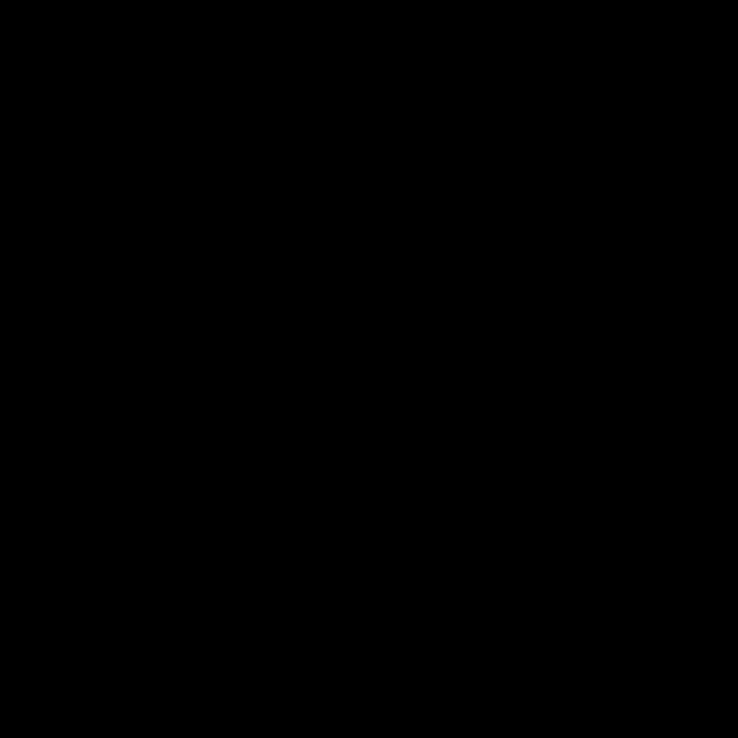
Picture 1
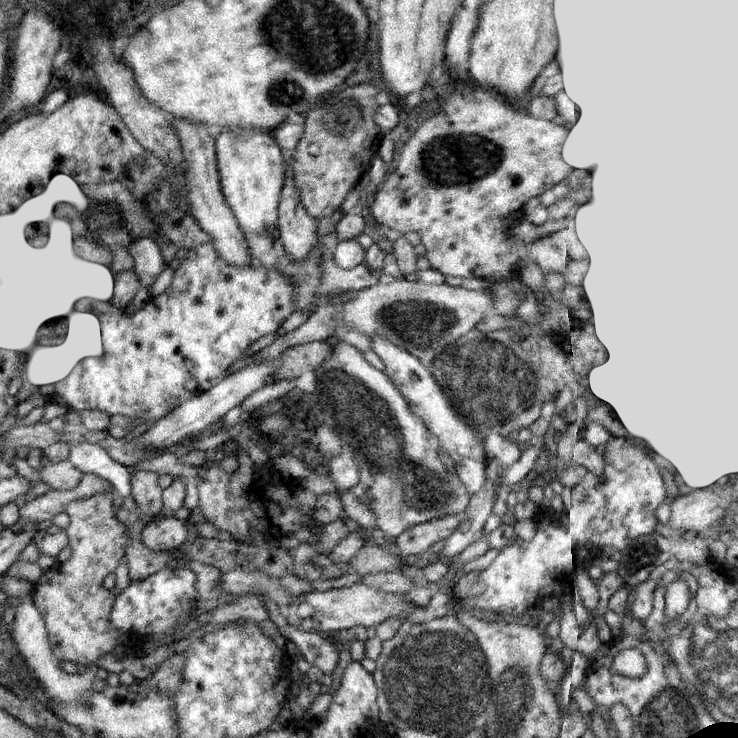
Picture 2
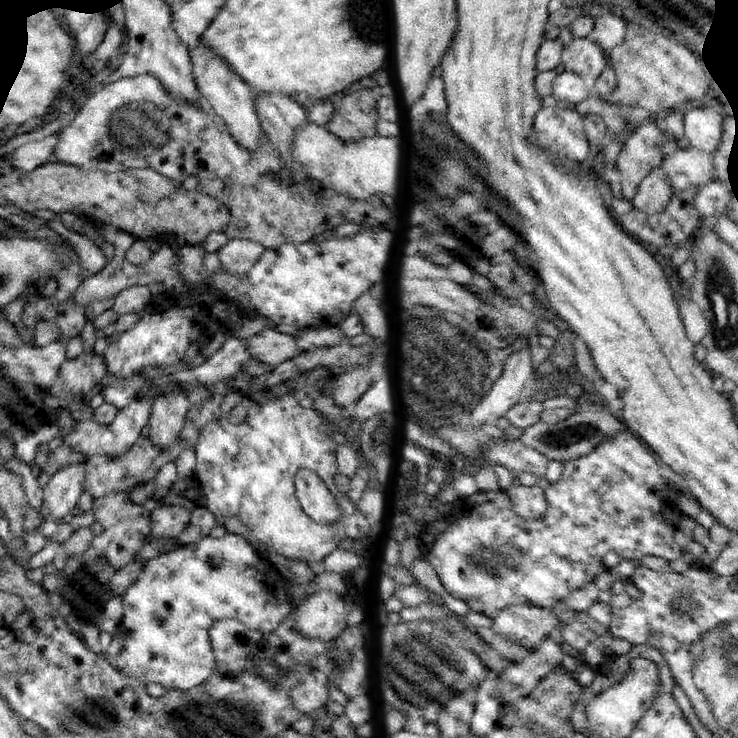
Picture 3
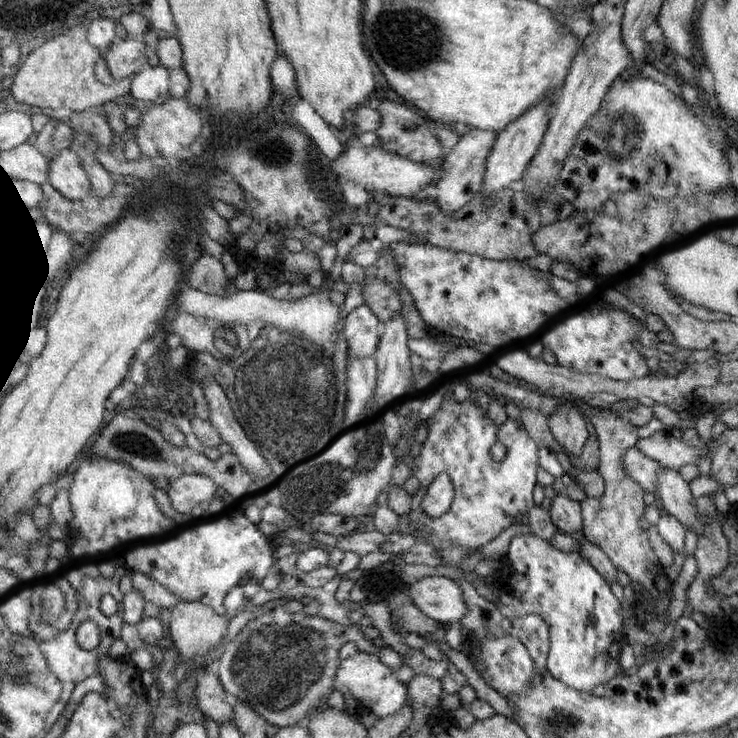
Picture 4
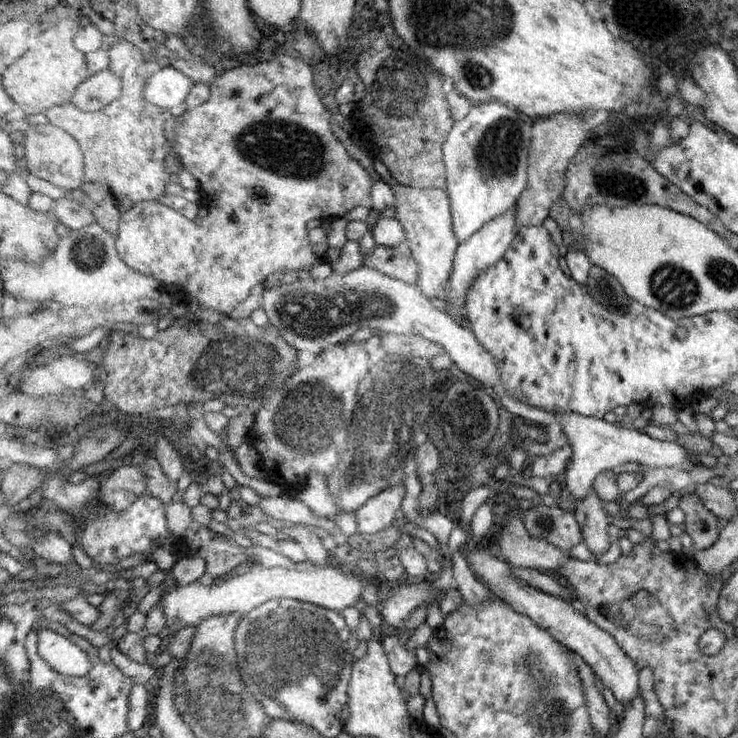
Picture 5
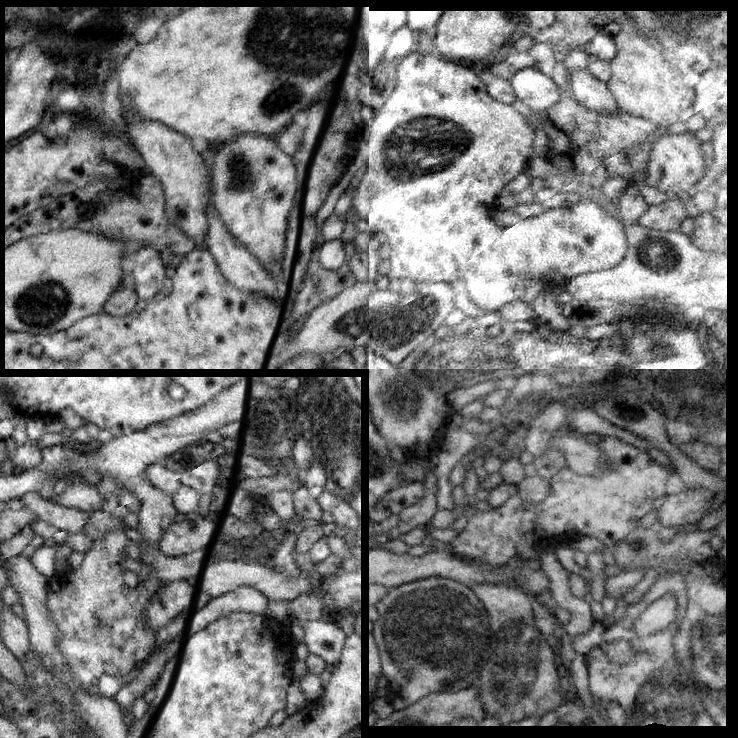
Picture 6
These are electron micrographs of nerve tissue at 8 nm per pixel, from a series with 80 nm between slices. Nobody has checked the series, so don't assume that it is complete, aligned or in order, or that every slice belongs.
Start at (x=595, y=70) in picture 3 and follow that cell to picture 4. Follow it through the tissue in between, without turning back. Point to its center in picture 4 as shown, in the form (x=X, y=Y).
(x=126, y=58)

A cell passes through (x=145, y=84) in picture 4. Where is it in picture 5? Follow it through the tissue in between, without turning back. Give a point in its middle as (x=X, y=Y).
(x=167, y=88)

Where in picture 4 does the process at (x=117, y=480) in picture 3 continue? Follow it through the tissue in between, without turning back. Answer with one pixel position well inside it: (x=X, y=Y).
(x=636, y=466)

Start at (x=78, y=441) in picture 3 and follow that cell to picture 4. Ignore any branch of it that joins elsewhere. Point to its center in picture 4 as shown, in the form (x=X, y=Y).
(x=613, y=525)

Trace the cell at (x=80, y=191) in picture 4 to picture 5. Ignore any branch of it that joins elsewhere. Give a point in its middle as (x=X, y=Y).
(x=52, y=154)

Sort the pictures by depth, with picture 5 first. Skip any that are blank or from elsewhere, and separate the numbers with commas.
5, 6, 2, 4, 3

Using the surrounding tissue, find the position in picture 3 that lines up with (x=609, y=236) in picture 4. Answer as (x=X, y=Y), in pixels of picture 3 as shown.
(x=154, y=205)

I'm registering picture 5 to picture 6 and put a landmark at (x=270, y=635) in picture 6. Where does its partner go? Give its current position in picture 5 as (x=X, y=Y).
(x=455, y=646)

